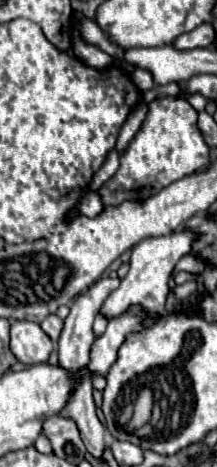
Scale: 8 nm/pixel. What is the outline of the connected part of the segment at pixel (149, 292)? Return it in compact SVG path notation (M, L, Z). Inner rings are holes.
M184 227L184 229L178 229L174 233L168 233L166 237L148 237L146 241L138 243L132 249L130 271L128 271L126 279L122 279L120 287L110 293L110 297L104 301L100 311L106 317L116 317L116 315L124 313L130 305L142 305L146 311L154 311L160 317L166 315L164 301L166 301L166 295L168 295L170 273L182 257L192 253L192 245L194 245L196 239L198 239L198 233Z

